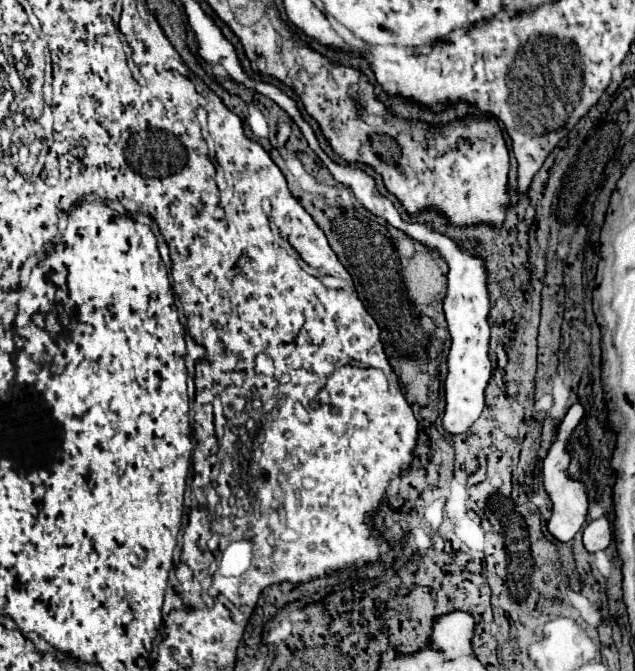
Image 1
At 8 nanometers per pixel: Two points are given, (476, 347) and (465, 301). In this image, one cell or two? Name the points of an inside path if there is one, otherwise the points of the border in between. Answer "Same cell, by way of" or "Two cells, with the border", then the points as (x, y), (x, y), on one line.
Same cell, by way of (473, 342)

